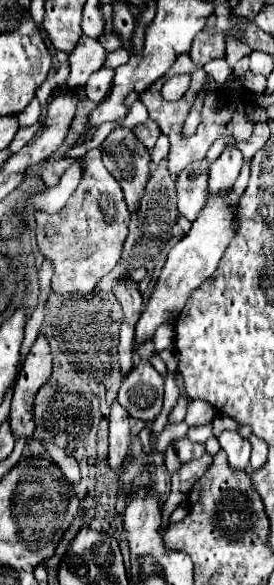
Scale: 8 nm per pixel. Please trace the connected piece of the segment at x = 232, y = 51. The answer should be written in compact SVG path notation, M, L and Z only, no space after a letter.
M234 39L226 40L226 61L233 69L235 64L244 56L249 55L252 50L245 44Z

